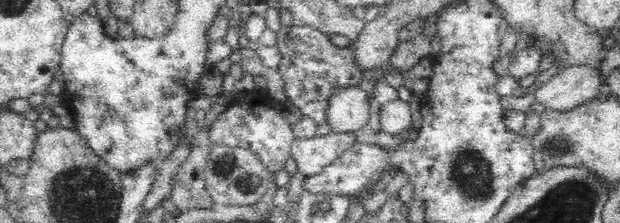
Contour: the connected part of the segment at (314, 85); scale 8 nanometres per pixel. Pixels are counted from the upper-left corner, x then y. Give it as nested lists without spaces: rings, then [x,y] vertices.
[[[294,22],[290,26],[281,24],[276,33],[277,45],[283,56],[278,71],[286,83],[287,102],[319,123],[328,121],[332,96],[342,88],[358,87],[362,81],[362,72],[353,63],[353,49],[336,46],[325,32]]]

